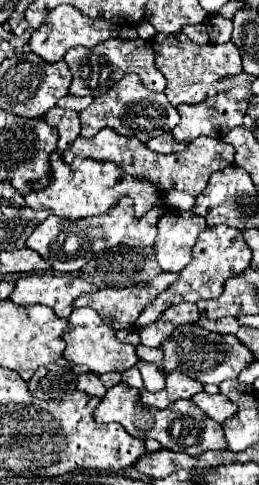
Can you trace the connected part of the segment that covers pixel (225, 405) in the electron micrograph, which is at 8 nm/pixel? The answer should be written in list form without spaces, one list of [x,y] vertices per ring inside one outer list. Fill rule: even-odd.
[[[199,392],[191,398],[205,414],[209,414],[213,420],[217,420],[219,424],[223,424],[227,418],[235,416],[237,412],[237,404],[231,402],[227,396],[223,394],[207,394],[207,392]]]

